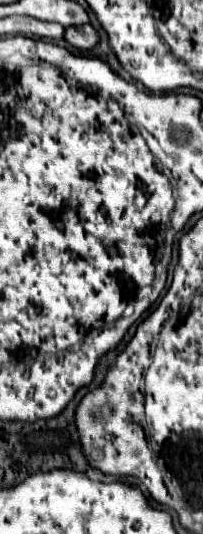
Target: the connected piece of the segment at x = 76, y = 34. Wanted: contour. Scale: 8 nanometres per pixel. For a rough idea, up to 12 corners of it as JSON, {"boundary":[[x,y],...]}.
{"boundary":[[89,24],[69,26],[63,38],[79,50],[91,50],[99,40]]}

